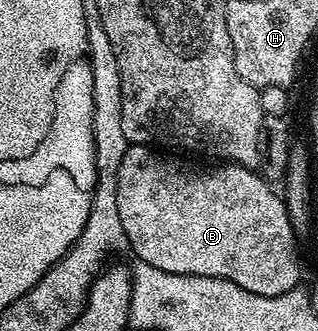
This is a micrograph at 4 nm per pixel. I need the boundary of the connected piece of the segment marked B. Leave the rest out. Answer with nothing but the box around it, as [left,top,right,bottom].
[117,144,299,295]

